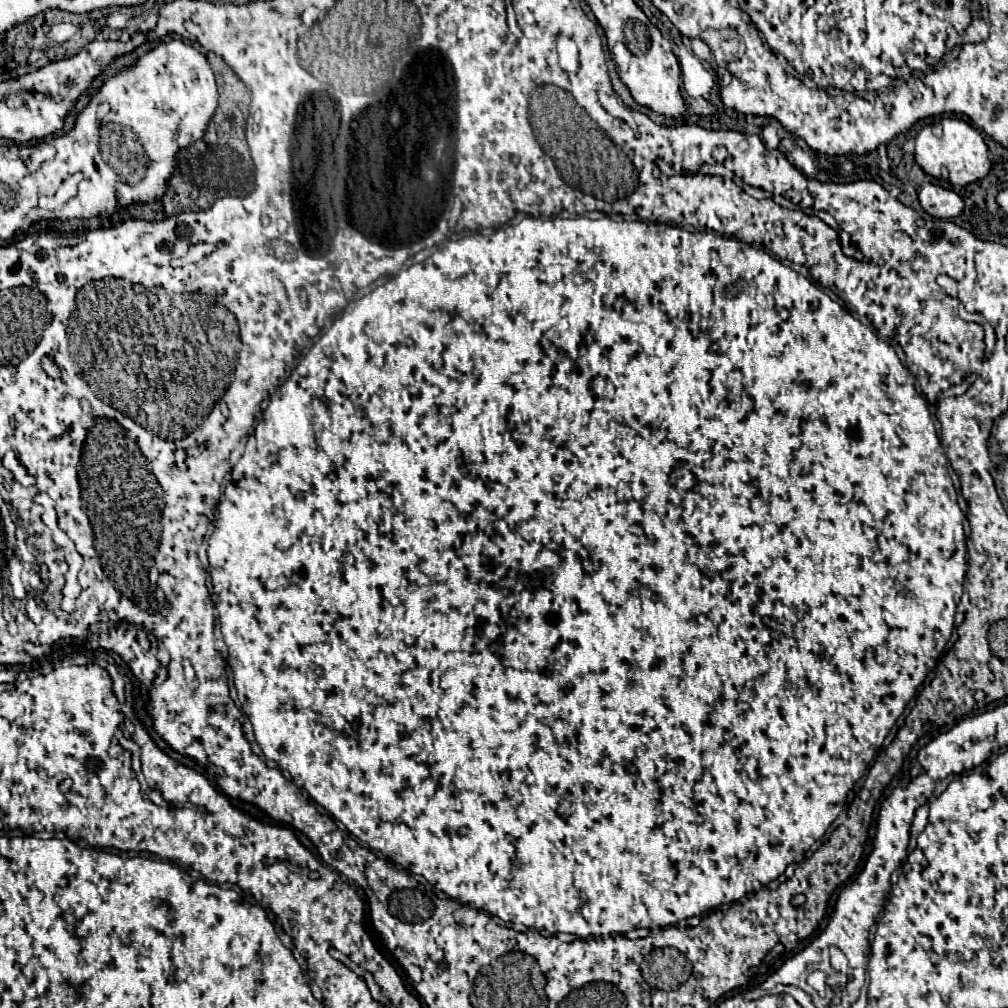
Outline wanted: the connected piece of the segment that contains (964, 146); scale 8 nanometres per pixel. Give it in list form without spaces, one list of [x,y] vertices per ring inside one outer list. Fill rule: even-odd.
[[[943,117],[939,121],[941,133],[933,133],[933,125],[925,125],[917,137],[915,137],[915,161],[917,165],[933,175],[939,177],[941,175],[941,167],[945,167],[949,171],[949,183],[951,185],[969,185],[973,181],[983,179],[989,169],[991,169],[991,161],[989,161],[989,151],[987,145],[983,141],[983,137],[979,135],[977,129],[973,129],[967,121],[957,119],[957,117]]]

